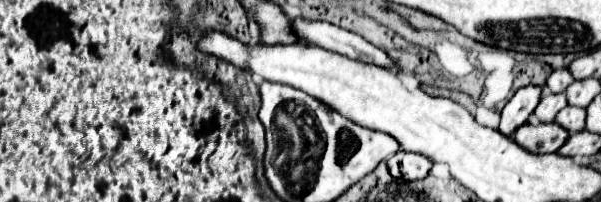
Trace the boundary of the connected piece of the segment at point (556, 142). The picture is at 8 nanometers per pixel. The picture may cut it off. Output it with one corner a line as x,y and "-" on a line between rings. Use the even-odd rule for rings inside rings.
557,123
551,125
521,125
515,131
515,143
531,153
555,153
565,141
569,133

